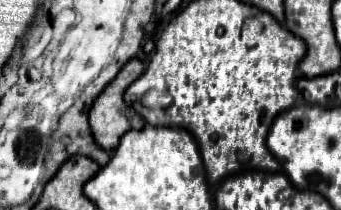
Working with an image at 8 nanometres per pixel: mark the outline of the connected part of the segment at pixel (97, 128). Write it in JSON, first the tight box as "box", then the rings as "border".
{"box":[89,59,145,151],"border":[[[139,59],[127,61],[123,71],[107,85],[107,89],[93,101],[89,111],[89,125],[95,141],[105,151],[113,151],[123,133],[127,133],[133,123],[129,117],[129,109],[123,101],[123,91],[145,71],[145,63]]]}

